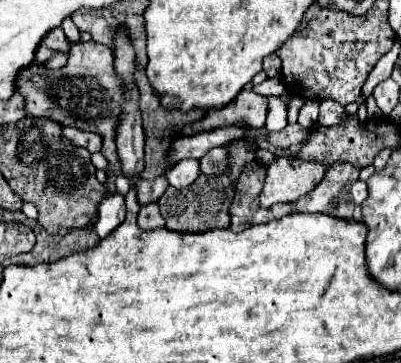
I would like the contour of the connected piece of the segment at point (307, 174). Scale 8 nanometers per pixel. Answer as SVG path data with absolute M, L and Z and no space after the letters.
M274 155L274 161L268 165L264 189L260 193L260 205L272 207L274 203L296 201L298 197L306 195L312 187L316 187L316 183L320 183L324 173L326 173L324 165L320 165L316 161L304 161L304 159L298 159L298 157L292 157L292 155Z

